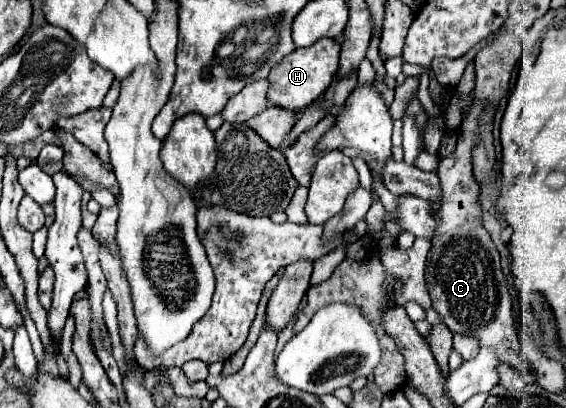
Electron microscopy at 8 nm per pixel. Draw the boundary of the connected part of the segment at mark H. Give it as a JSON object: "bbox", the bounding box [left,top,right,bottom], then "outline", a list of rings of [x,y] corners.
{"bbox":[268,38,340,112],"outline":[[[320,38],[308,48],[296,48],[292,54],[282,58],[282,62],[278,62],[270,70],[268,102],[292,112],[306,110],[330,86],[330,80],[334,78],[334,72],[338,70],[338,60],[340,60],[340,44],[332,38]]]}

